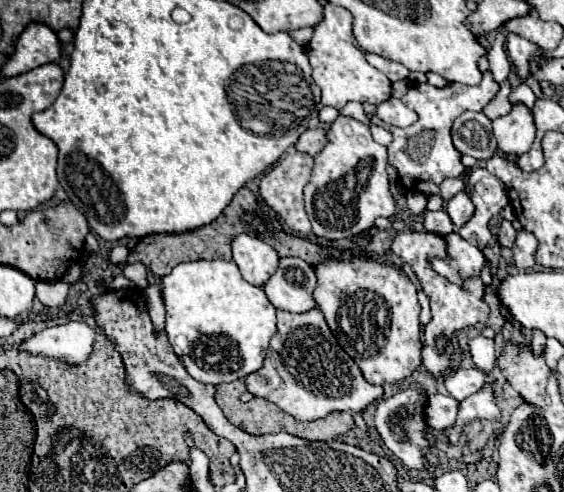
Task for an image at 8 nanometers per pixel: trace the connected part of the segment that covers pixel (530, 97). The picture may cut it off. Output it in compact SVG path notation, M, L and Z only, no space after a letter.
M522 82L522 84L510 94L510 102L512 102L512 106L514 106L514 104L524 104L528 110L532 110L532 106L534 106L534 102L536 102L536 96L534 96L534 92Z

